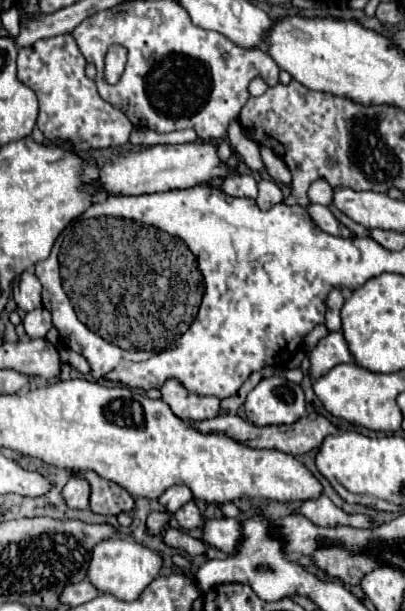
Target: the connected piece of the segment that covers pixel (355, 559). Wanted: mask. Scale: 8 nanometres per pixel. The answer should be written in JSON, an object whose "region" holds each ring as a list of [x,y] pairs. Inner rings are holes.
{"region":[[[323,546],[311,554],[313,564],[323,570],[325,574],[339,578],[345,584],[359,584],[359,580],[371,572],[373,568],[381,566],[373,556],[369,554],[353,554],[349,550],[337,548],[337,546]]]}

